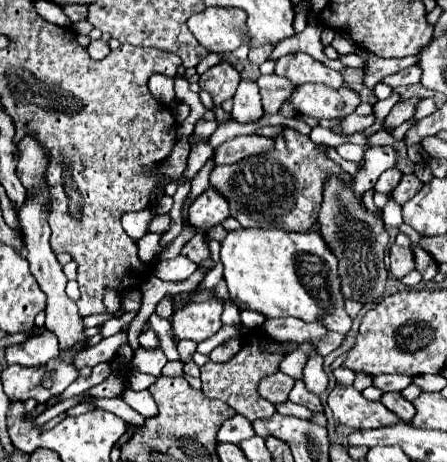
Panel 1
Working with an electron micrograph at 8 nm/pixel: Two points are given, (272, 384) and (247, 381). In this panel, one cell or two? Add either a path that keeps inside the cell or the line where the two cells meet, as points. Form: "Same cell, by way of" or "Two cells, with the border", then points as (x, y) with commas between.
Two cells, with the border (276, 406), (270, 404), (270, 401), (263, 399), (259, 395), (257, 385), (260, 378), (276, 373), (278, 370)

